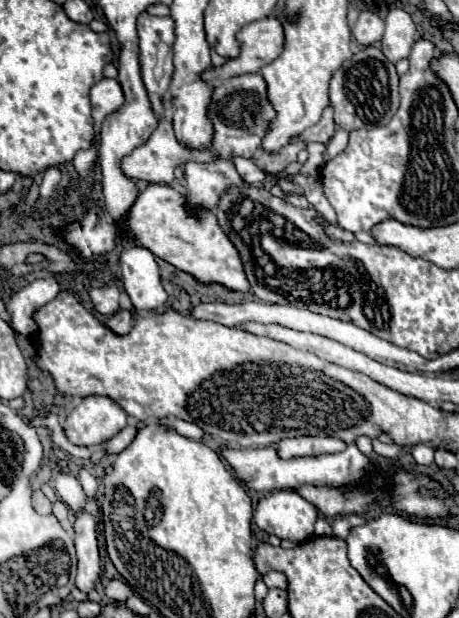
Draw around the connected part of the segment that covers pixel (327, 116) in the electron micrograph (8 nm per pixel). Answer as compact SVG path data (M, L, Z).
M327 107L327 109L323 111L321 121L319 121L317 125L313 125L313 127L305 129L305 131L299 135L299 139L307 141L307 143L311 143L311 141L321 141L321 143L327 143L327 141L331 139L331 135L333 135L333 133L335 133L333 109L331 109L331 107Z

